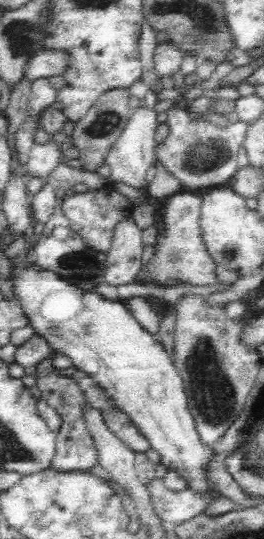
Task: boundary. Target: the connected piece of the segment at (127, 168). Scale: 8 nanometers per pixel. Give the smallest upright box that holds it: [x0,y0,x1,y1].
[104,103,161,193]

